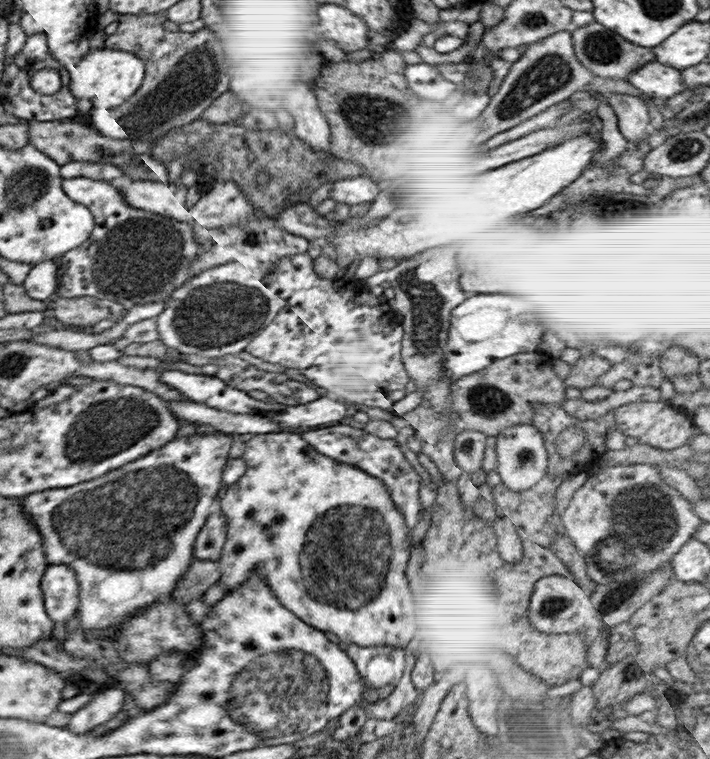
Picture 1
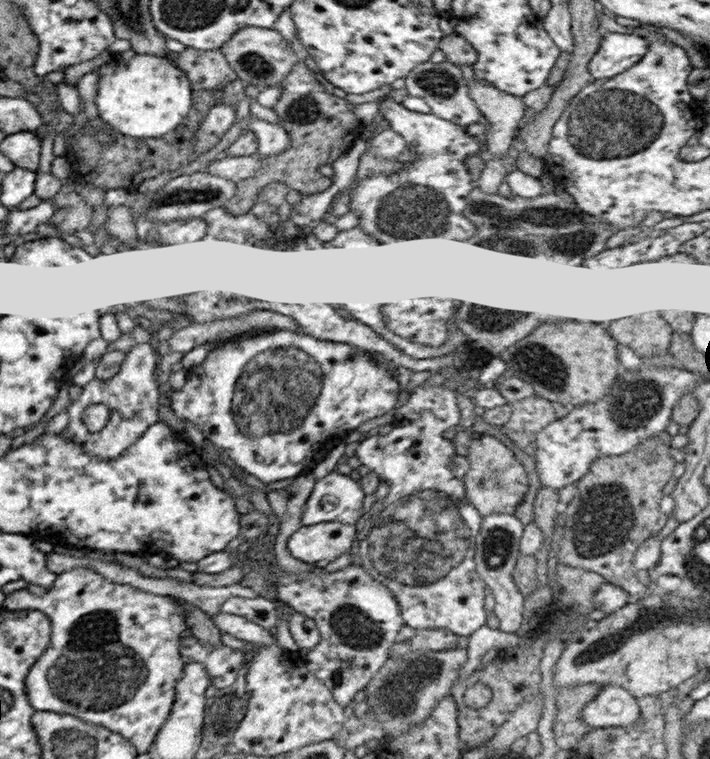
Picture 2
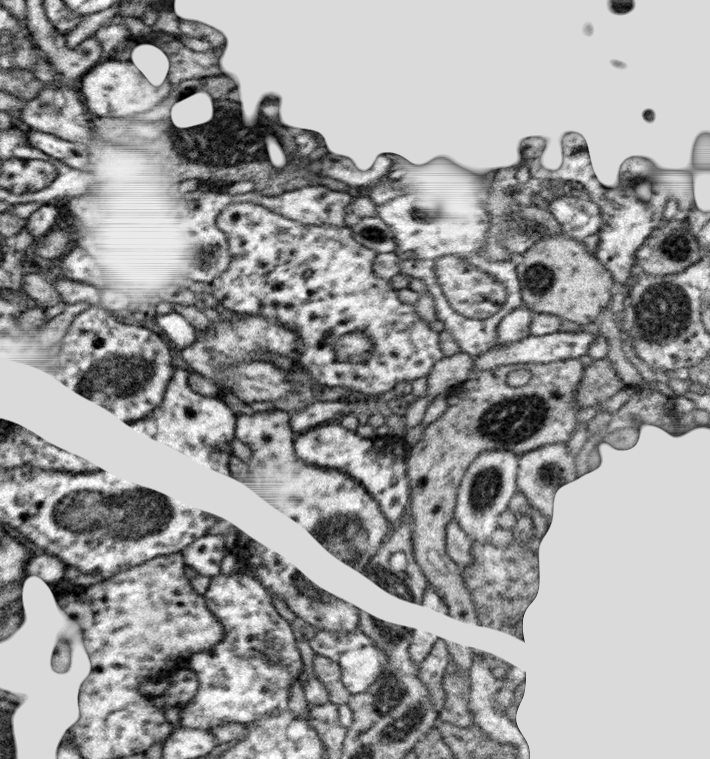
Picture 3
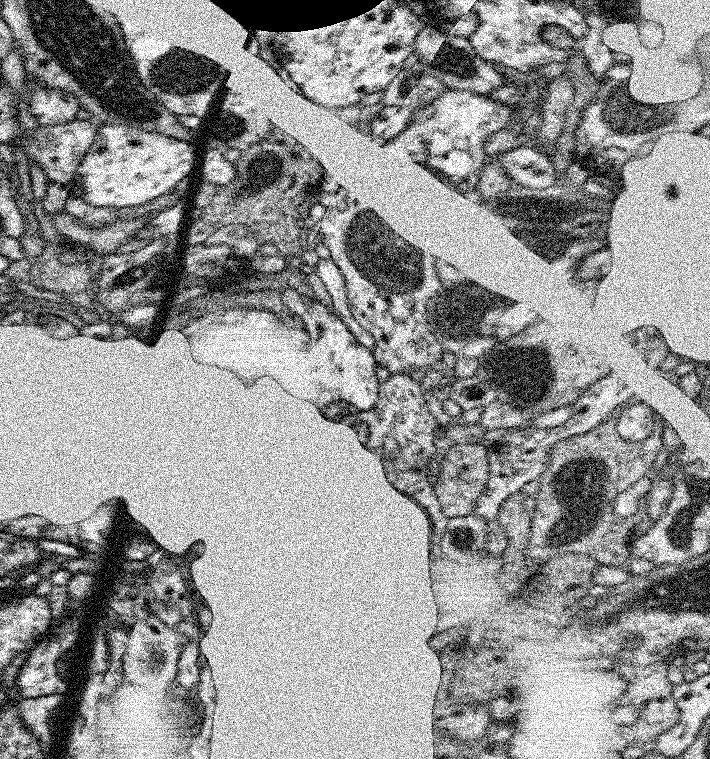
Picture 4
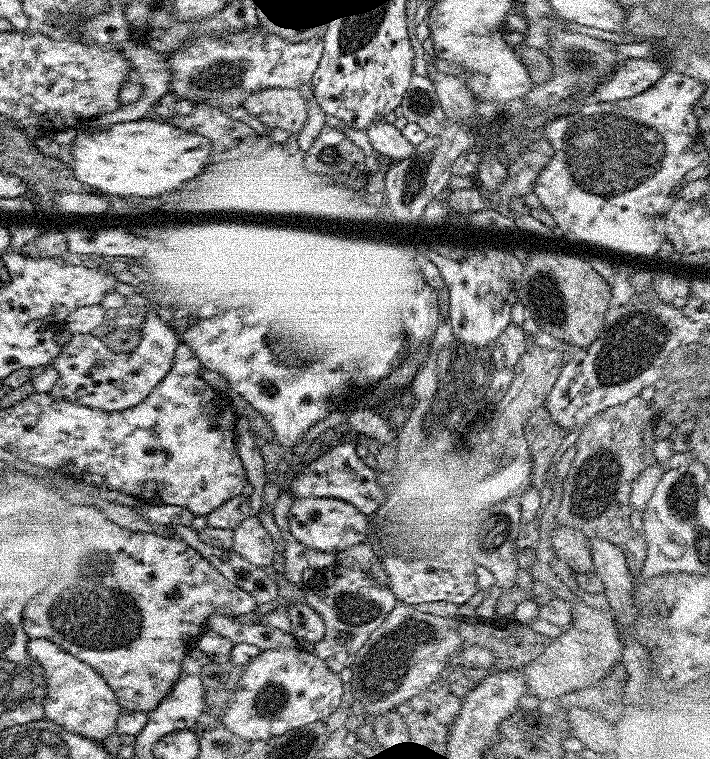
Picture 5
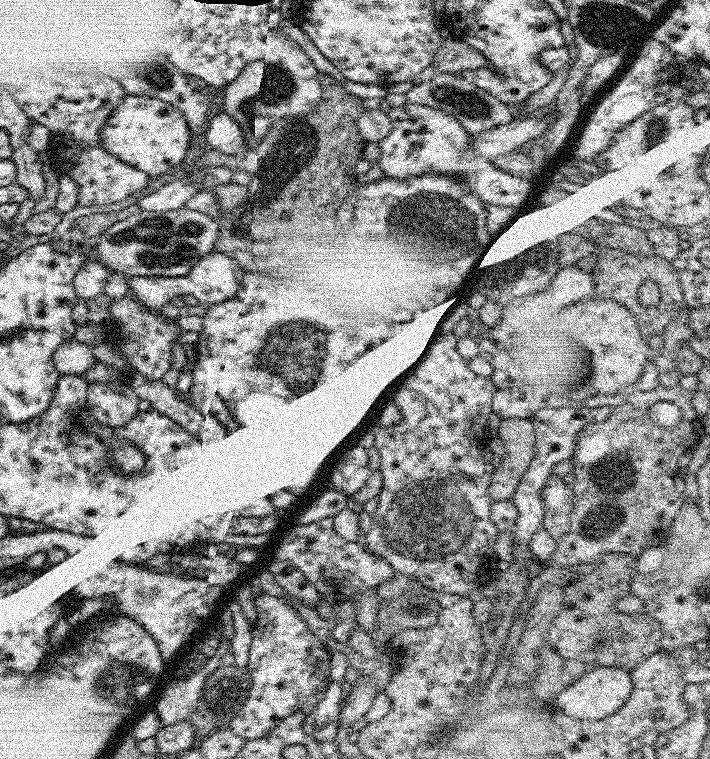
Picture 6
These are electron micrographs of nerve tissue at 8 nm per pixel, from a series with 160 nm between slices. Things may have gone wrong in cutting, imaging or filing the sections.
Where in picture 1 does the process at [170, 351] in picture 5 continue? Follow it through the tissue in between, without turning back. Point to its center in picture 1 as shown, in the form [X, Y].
[100, 428]

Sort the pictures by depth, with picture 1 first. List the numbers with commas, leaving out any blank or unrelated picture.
1, 3, 5, 2, 4, 6

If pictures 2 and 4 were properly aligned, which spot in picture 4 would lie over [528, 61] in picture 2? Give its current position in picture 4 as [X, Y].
[548, 29]

